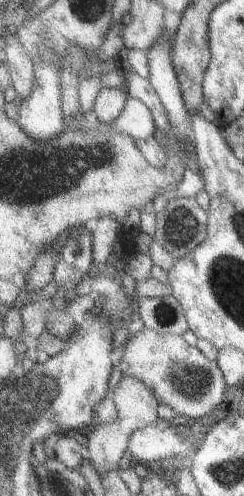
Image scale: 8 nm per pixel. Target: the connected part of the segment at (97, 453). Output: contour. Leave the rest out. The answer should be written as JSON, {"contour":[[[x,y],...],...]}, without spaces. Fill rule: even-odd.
{"contour":[[[121,376],[119,381],[111,390],[111,399],[116,409],[117,415],[112,422],[106,423],[104,425],[96,425],[95,427],[90,427],[81,437],[83,439],[83,445],[85,448],[85,458],[87,458],[88,464],[97,472],[100,480],[100,475],[111,470],[118,470],[118,460],[122,456],[122,453],[127,448],[127,440],[130,433],[133,430],[139,429],[140,427],[145,427],[150,424],[154,424],[157,419],[156,408],[158,408],[159,402],[151,394],[147,386],[144,386],[142,382],[136,380],[132,377]]]}

